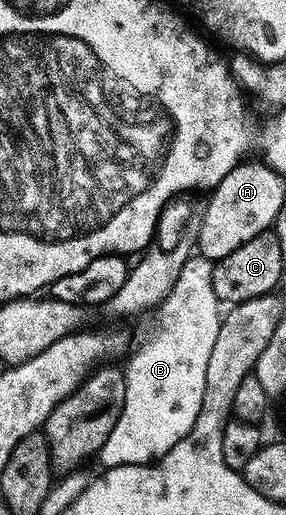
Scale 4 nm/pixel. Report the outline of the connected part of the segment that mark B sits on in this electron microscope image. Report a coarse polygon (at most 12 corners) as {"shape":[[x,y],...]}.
{"shape":[[189,257],[124,369],[104,469],[194,427],[222,302]]}

